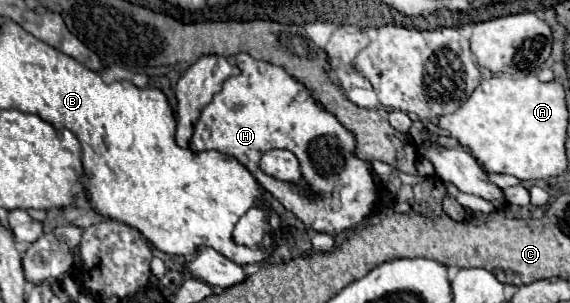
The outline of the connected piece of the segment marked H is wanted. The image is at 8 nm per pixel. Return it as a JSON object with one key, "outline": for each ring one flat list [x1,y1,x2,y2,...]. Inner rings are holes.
{"outline":[[238,54,234,62,240,68,240,76,228,78,224,88,202,110,190,140,190,150,218,150,236,158,264,190,316,232,338,236,344,230,358,226,373,212,378,194,370,164,354,156,354,136,350,136,330,112,318,108,310,92,306,92,298,80,286,76,284,68,254,60,248,54],[274,148,296,154,304,182,318,194,316,200,308,200,298,188,274,180,258,168,262,154]]}

